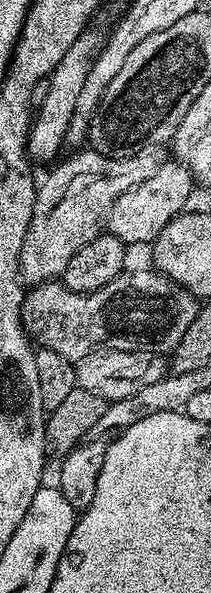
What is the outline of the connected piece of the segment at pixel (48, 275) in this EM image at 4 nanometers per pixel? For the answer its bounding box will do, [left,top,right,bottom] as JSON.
[20,146,166,287]

